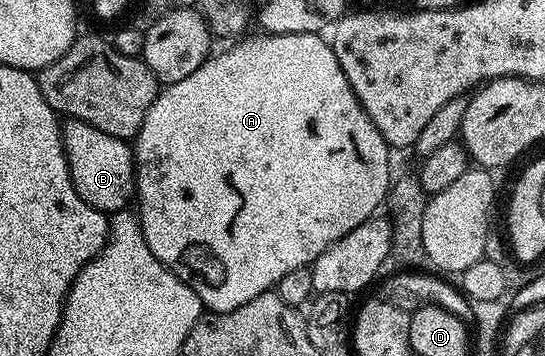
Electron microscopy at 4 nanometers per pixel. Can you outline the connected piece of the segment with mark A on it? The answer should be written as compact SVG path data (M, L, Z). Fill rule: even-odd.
M255 32L252 38L247 37L242 37L239 40L241 42L236 41L234 44L231 44L236 44L236 46L231 46L228 50L221 51L220 54L218 52L212 53L203 61L201 68L197 68L197 72L192 72L190 76L185 76L185 80L177 80L177 84L173 84L172 86L163 86L159 91L159 95L153 100L149 112L145 112L145 120L141 124L141 128L135 133L133 139L133 153L135 155L135 198L137 199L137 206L139 202L137 213L139 215L141 228L145 232L145 244L149 244L149 252L153 252L153 256L157 256L157 260L161 260L163 266L166 266L168 270L172 270L185 284L189 284L189 288L193 288L193 292L197 292L197 296L203 301L203 305L208 311L217 314L233 312L237 308L241 308L241 304L249 304L249 300L274 291L279 285L281 276L285 276L287 273L293 272L302 266L310 267L311 263L317 260L317 256L321 256L321 252L325 252L325 248L329 248L334 242L341 240L341 236L353 232L353 228L357 228L371 218L376 217L378 210L375 209L378 206L382 207L386 203L393 181L393 173L391 174L392 151L389 149L386 140L381 136L381 132L377 132L377 124L373 124L373 120L369 120L365 108L361 108L361 104L357 100L357 96L353 92L353 88L349 84L345 72L341 72L341 64L333 52L330 41L322 33L265 34Z

